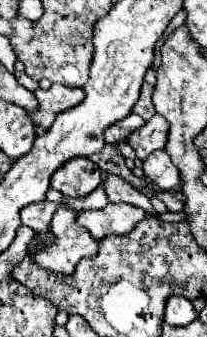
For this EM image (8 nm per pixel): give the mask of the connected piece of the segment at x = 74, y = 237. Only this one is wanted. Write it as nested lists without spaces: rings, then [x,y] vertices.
[[[59,207],[53,215],[49,233],[55,237],[53,247],[41,247],[31,257],[41,269],[53,273],[71,273],[81,257],[97,255],[97,241],[75,223],[77,211]]]

